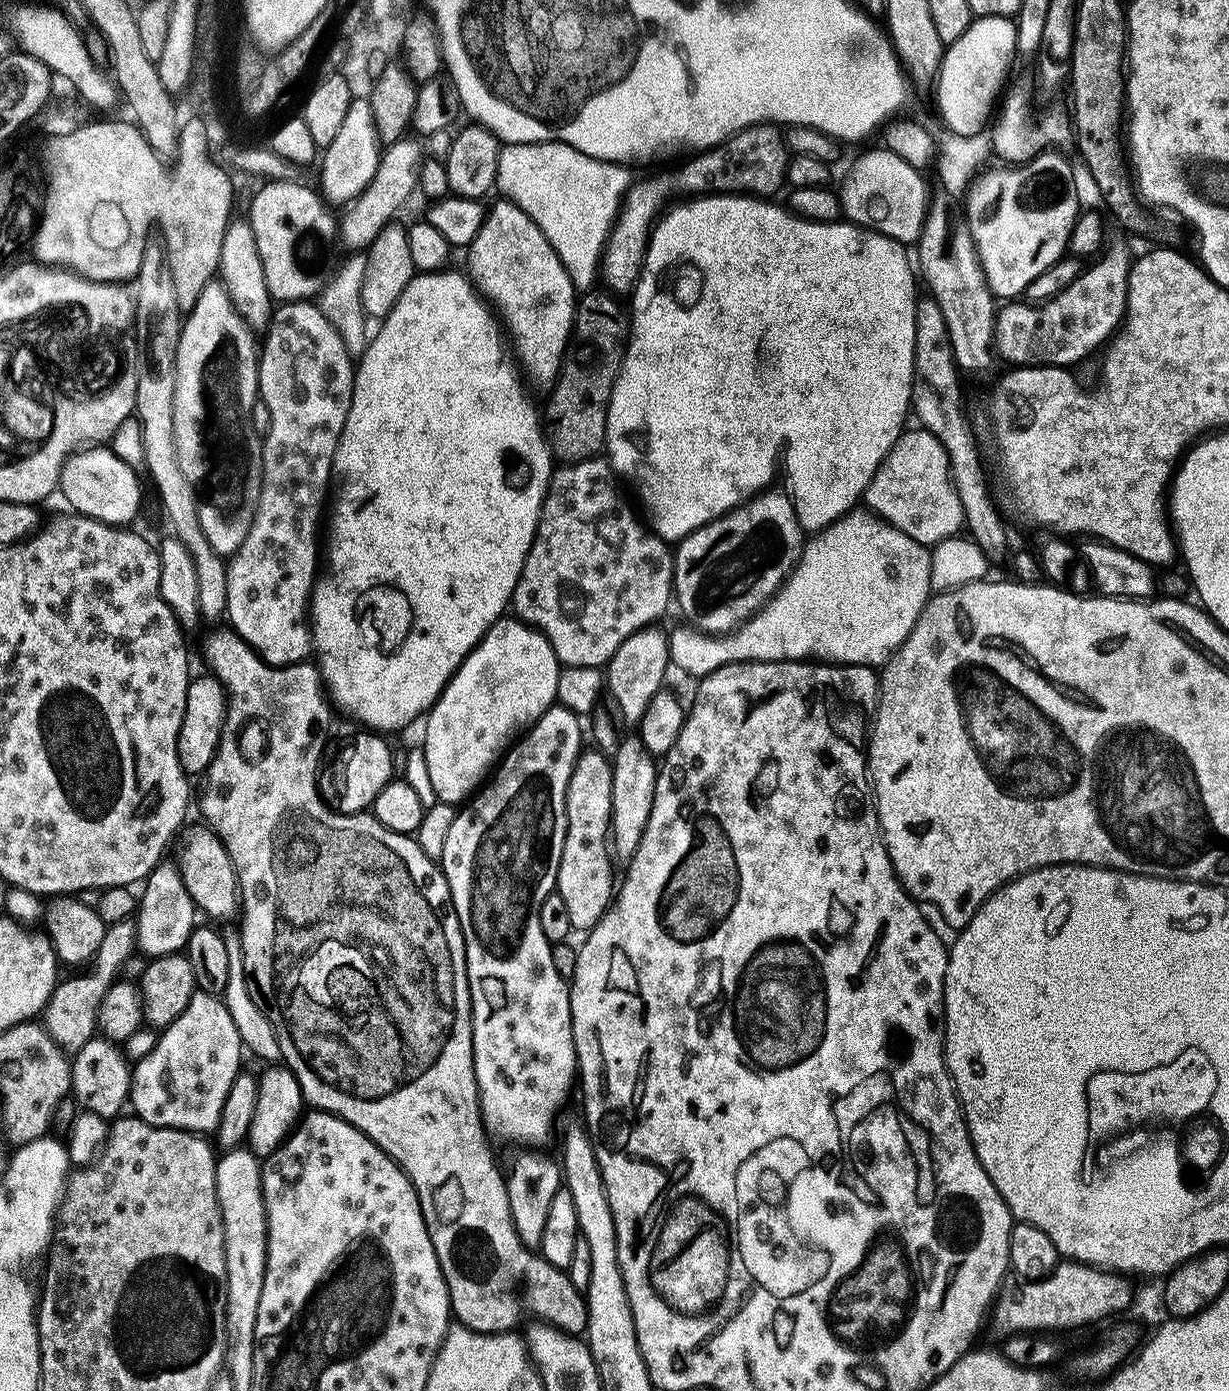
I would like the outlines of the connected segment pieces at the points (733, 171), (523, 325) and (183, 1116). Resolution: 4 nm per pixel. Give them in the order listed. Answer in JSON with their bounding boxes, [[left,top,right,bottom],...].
[[602,124,790,296],[467,198,578,386],[131,994,246,1133]]

